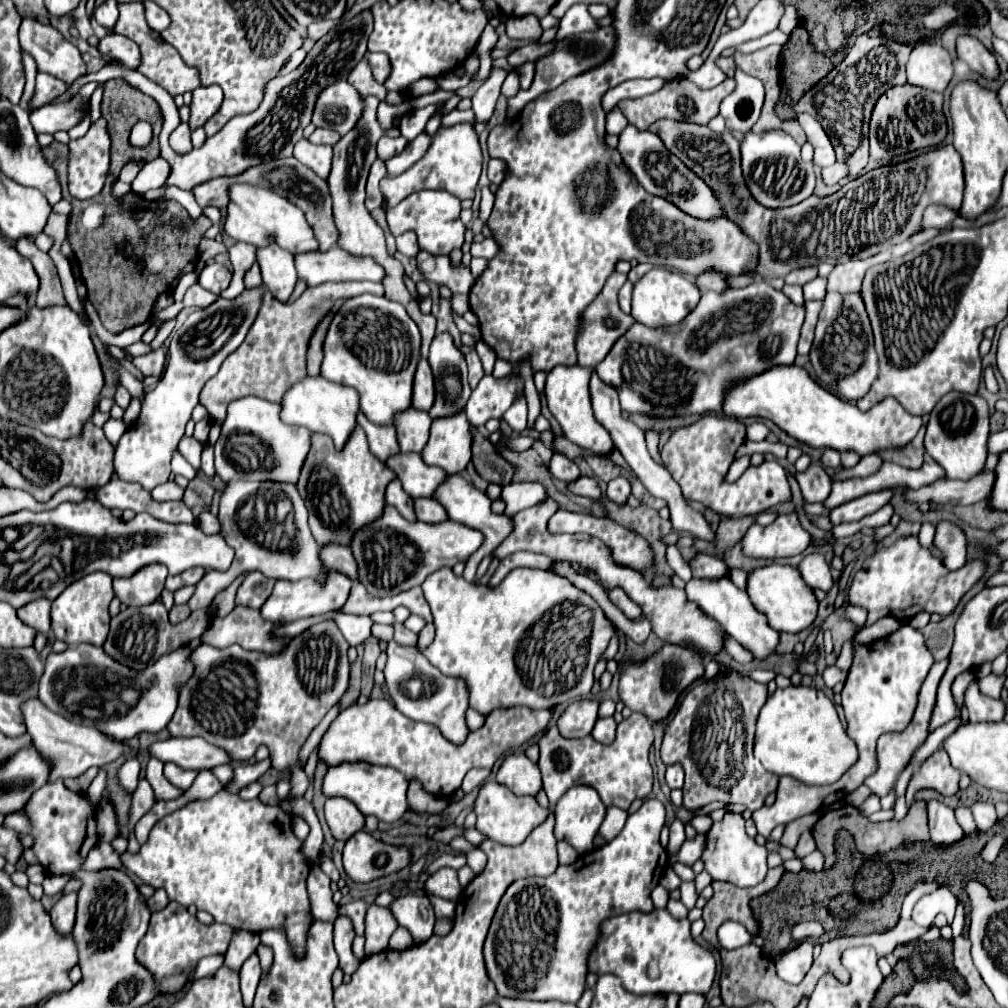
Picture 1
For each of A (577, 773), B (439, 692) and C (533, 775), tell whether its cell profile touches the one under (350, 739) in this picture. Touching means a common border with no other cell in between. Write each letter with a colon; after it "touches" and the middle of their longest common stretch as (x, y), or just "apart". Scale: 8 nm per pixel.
A: touches (542, 733)
B: touches (445, 737)
C: touches (513, 751)

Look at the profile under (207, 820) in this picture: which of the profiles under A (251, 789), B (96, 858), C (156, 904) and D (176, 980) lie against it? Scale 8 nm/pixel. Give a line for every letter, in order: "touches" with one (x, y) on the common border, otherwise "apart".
A: touches (246, 799)
B: touches (119, 859)
C: touches (165, 893)
D: touches (226, 925)

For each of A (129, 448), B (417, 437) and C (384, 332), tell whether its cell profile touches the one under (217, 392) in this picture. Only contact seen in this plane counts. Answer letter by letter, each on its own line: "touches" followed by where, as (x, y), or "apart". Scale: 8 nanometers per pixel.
A: touches (236, 348)
B: apart
C: touches (364, 292)

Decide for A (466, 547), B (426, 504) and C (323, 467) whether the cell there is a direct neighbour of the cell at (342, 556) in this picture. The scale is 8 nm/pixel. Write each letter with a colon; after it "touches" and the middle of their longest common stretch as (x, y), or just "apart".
A: touches (355, 562)
B: apart
C: touches (337, 542)

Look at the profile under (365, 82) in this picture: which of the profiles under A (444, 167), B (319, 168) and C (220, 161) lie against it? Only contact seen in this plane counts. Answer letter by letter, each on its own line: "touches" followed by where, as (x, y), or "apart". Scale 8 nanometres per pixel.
A: apart
B: apart
C: touches (354, 66)

